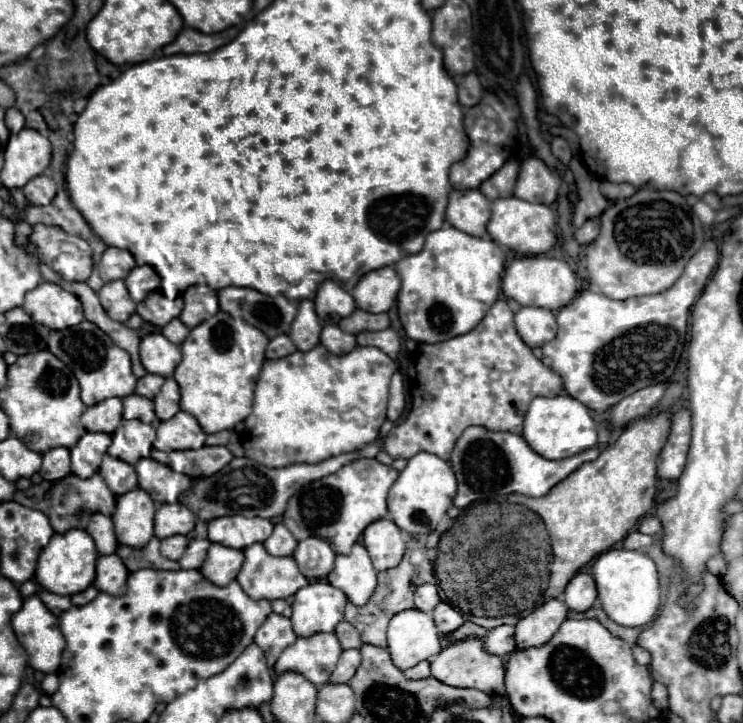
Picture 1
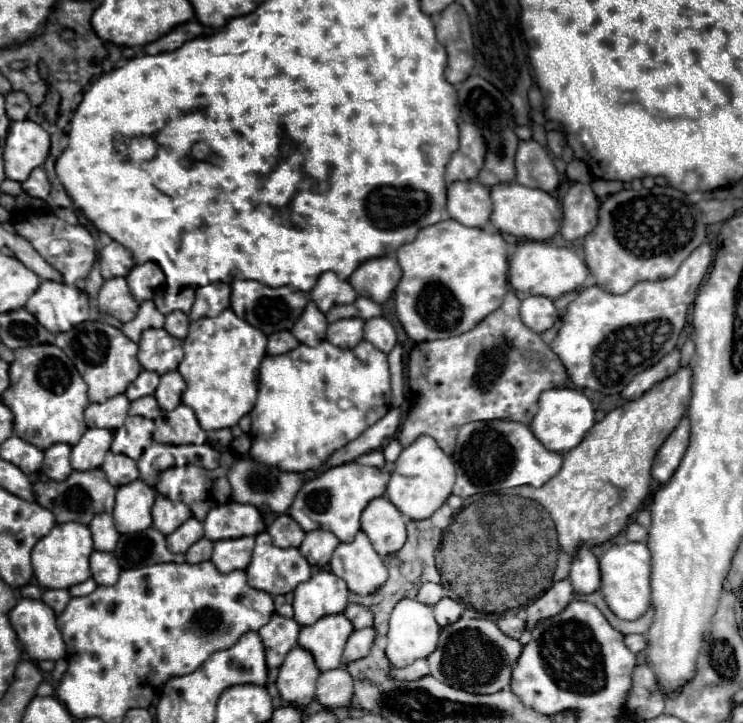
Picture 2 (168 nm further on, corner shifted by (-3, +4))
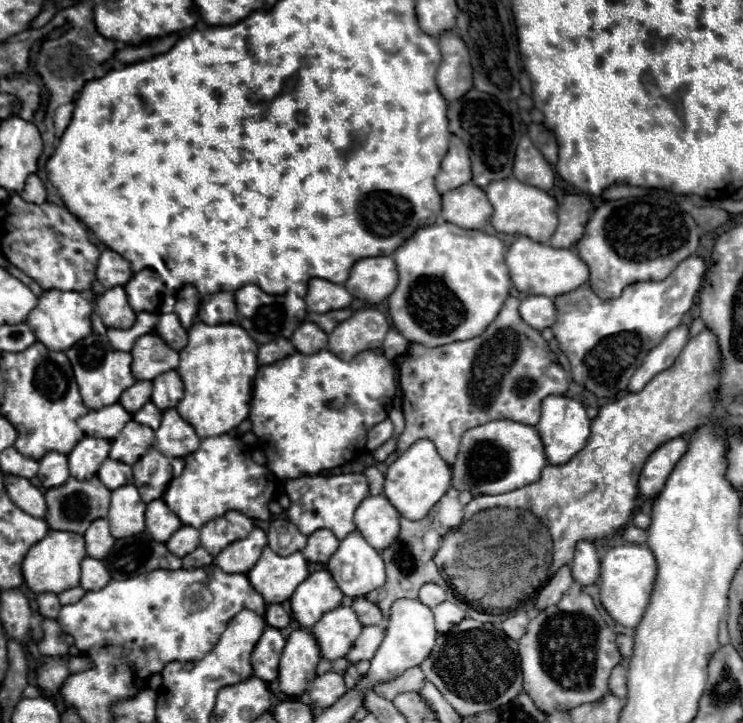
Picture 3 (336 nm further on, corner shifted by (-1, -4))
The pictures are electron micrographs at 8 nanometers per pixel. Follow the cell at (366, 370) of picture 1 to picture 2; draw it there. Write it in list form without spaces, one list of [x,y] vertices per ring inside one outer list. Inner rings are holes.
[[[321,341],[317,347],[307,347],[307,345],[299,345],[297,349],[271,357],[267,355],[261,363],[259,369],[259,397],[257,403],[253,407],[251,415],[251,437],[253,437],[253,445],[249,455],[253,459],[257,459],[259,463],[269,463],[269,467],[281,467],[281,471],[309,471],[309,469],[317,469],[321,467],[321,463],[325,463],[325,459],[329,459],[329,455],[333,455],[333,451],[337,451],[337,447],[345,447],[345,443],[357,439],[357,435],[361,435],[361,431],[365,431],[365,427],[371,427],[377,419],[381,419],[391,407],[391,383],[389,383],[389,365],[387,365],[387,355],[379,349],[375,349],[369,341],[361,341],[355,349],[341,349],[331,345],[329,341]]]

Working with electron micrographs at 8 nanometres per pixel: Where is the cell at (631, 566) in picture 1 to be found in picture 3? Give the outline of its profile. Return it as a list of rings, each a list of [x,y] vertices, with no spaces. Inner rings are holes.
[[[619,545],[607,551],[607,555],[601,559],[601,603],[605,611],[623,627],[637,627],[645,607],[649,603],[649,595],[653,591],[655,581],[655,557],[647,545]]]

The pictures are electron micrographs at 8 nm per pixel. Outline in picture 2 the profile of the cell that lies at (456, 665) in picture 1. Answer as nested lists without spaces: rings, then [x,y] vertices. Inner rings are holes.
[[[461,617],[457,623],[441,629],[437,649],[427,657],[427,661],[431,667],[431,675],[441,683],[449,683],[451,687],[457,687],[461,691],[479,695],[497,693],[511,683],[511,673],[521,651],[523,645],[517,639],[507,637],[495,621],[487,617]]]

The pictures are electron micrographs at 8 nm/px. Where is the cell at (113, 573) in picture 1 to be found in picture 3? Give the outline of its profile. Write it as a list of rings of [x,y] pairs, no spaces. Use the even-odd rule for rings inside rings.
[[[85,557],[81,563],[81,587],[85,591],[99,591],[111,581],[109,571],[99,559]]]

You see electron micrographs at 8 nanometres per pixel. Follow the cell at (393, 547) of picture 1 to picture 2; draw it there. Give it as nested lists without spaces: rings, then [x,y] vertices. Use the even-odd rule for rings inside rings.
[[[377,497],[369,501],[361,513],[361,531],[367,533],[375,551],[385,557],[403,547],[407,539],[405,519],[407,517],[387,497]]]

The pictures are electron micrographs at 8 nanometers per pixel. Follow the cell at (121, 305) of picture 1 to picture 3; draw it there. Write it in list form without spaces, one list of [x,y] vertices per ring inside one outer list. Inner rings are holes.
[[[113,287],[99,295],[95,311],[105,323],[105,327],[129,329],[135,323],[135,311],[129,307],[123,287]]]

